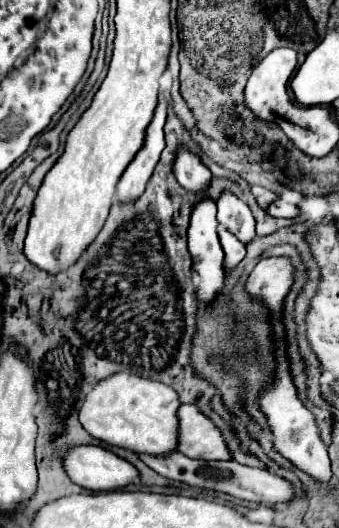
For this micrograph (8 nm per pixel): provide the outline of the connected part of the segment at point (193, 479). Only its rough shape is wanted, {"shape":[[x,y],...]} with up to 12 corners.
{"shape":[[138,455],[162,477],[280,505],[292,485],[230,461]]}

